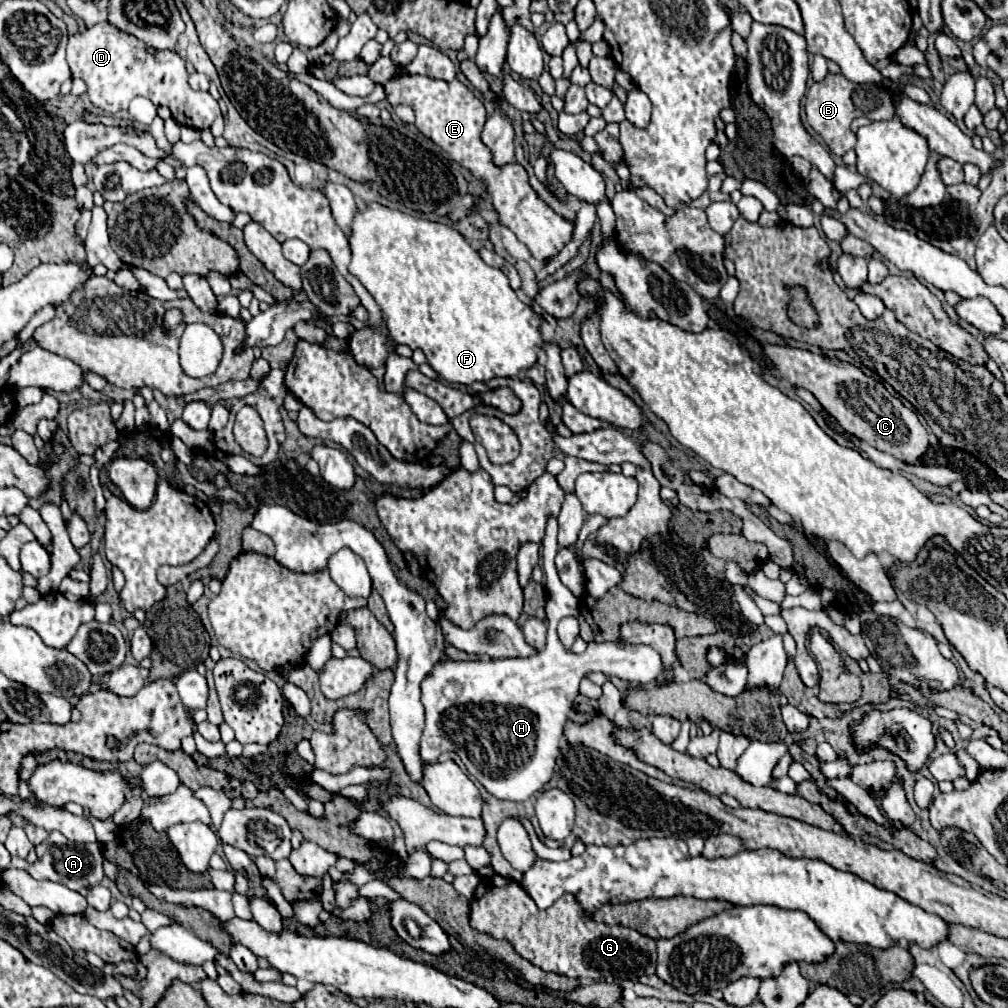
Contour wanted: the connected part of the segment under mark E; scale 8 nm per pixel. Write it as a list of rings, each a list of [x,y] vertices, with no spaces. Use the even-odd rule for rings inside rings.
[[[399,74],[391,78],[385,84],[387,100],[391,106],[407,104],[415,112],[415,126],[417,130],[431,138],[437,146],[441,146],[455,162],[459,162],[463,168],[471,170],[473,176],[483,180],[487,186],[487,194],[491,198],[491,204],[501,216],[501,224],[507,226],[521,244],[527,246],[531,256],[545,264],[553,256],[557,256],[563,246],[573,238],[573,222],[567,222],[559,214],[555,214],[541,198],[535,194],[535,190],[529,186],[527,172],[519,164],[507,164],[505,168],[497,168],[489,156],[489,148],[481,144],[481,130],[485,124],[485,108],[483,102],[475,98],[475,94],[461,84],[459,80],[443,82],[443,80],[429,80],[427,76],[409,76]]]

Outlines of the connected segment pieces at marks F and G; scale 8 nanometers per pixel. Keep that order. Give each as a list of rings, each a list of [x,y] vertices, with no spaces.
[[[369,204],[367,208],[359,210],[357,216],[353,218],[353,234],[349,238],[349,244],[351,244],[351,252],[353,252],[353,260],[351,260],[351,274],[357,276],[361,280],[361,284],[373,294],[375,302],[379,304],[381,312],[383,312],[383,318],[385,318],[385,324],[391,332],[391,338],[397,342],[397,344],[405,344],[409,346],[411,350],[415,348],[421,348],[427,356],[427,362],[429,366],[439,374],[443,376],[447,382],[451,384],[473,384],[473,382],[489,382],[491,378],[515,378],[521,370],[529,370],[535,362],[537,362],[537,354],[539,350],[543,348],[543,336],[541,336],[541,316],[537,312],[533,312],[533,308],[529,304],[525,304],[523,300],[517,298],[515,290],[509,286],[509,280],[507,276],[499,270],[499,268],[491,268],[487,266],[479,256],[477,256],[477,250],[473,250],[467,240],[455,230],[455,228],[449,228],[445,224],[439,224],[439,222],[429,222],[429,220],[421,220],[421,218],[413,218],[409,214],[403,214],[399,210],[391,210],[391,208],[385,208],[381,204]]]
[[[493,874],[483,878],[471,900],[471,926],[495,938],[507,938],[513,948],[545,972],[569,978],[593,978],[613,982],[615,978],[639,978],[655,974],[655,940],[631,928],[597,924],[585,920],[573,896],[561,896],[547,910],[539,910],[519,882]]]

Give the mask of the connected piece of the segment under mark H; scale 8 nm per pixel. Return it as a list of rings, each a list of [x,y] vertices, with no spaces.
[[[549,516],[543,536],[543,572],[547,576],[547,620],[549,620],[549,640],[547,648],[529,658],[503,658],[503,660],[451,660],[441,658],[433,670],[421,682],[421,702],[425,706],[425,730],[421,736],[421,758],[425,762],[435,762],[441,752],[457,752],[467,770],[499,800],[527,800],[539,792],[553,776],[555,758],[559,750],[559,740],[563,736],[563,726],[567,714],[573,708],[573,698],[579,694],[579,682],[589,672],[603,672],[607,676],[617,676],[633,684],[653,682],[661,674],[661,658],[649,646],[633,646],[625,642],[589,642],[589,650],[583,654],[573,654],[567,650],[557,636],[557,622],[563,616],[575,614],[579,610],[579,598],[565,588],[557,576],[555,554],[557,544],[557,518]]]

